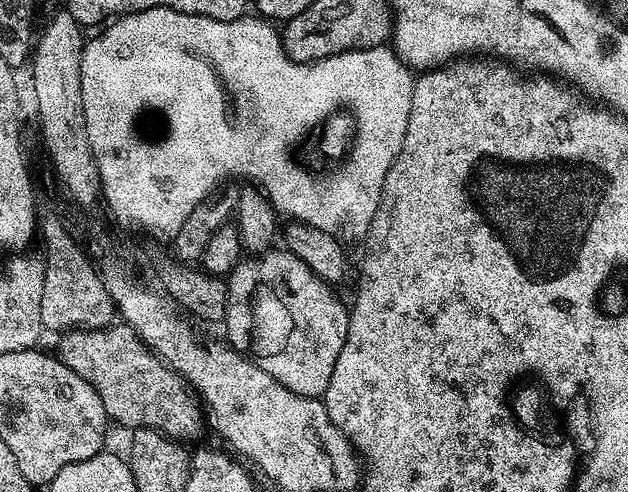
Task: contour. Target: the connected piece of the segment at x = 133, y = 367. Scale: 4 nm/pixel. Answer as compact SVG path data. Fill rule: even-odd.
M113 323L104 329L69 329L61 332L60 362L70 371L82 375L94 391L98 391L98 399L102 399L102 407L106 407L109 418L120 425L125 425L128 431L134 429L157 429L165 437L173 441L189 443L200 432L206 429L206 413L198 400L197 394L186 384L179 373L175 373L170 366L165 365L148 345L135 333L130 326L123 323Z

